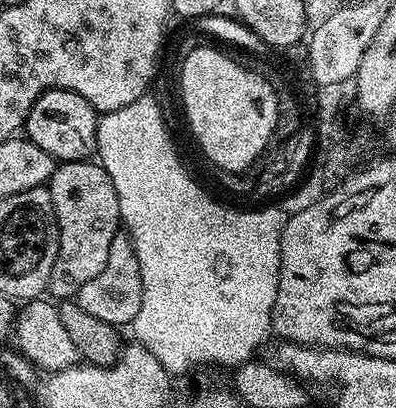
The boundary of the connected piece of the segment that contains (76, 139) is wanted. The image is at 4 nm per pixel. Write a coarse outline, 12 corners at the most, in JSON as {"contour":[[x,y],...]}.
{"contour":[[47,89],[26,140],[60,161],[97,150],[100,114],[81,95]]}

